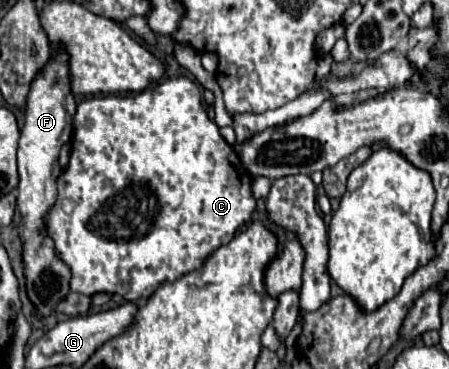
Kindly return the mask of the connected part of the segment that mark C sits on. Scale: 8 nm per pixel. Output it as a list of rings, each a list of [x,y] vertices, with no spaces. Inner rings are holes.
[[[176,76],[176,78],[166,78],[164,82],[146,88],[142,92],[118,94],[118,96],[92,96],[78,104],[74,116],[70,162],[66,170],[58,176],[58,200],[54,208],[48,212],[48,234],[56,244],[58,256],[72,268],[72,282],[70,282],[72,292],[80,292],[86,296],[108,292],[108,294],[120,294],[128,302],[140,302],[150,298],[162,282],[172,282],[178,276],[200,268],[204,258],[214,248],[234,238],[240,226],[250,220],[254,208],[256,208],[256,198],[252,194],[252,176],[244,170],[238,152],[222,138],[216,122],[208,118],[208,112],[202,106],[202,96],[198,86],[186,76]]]

